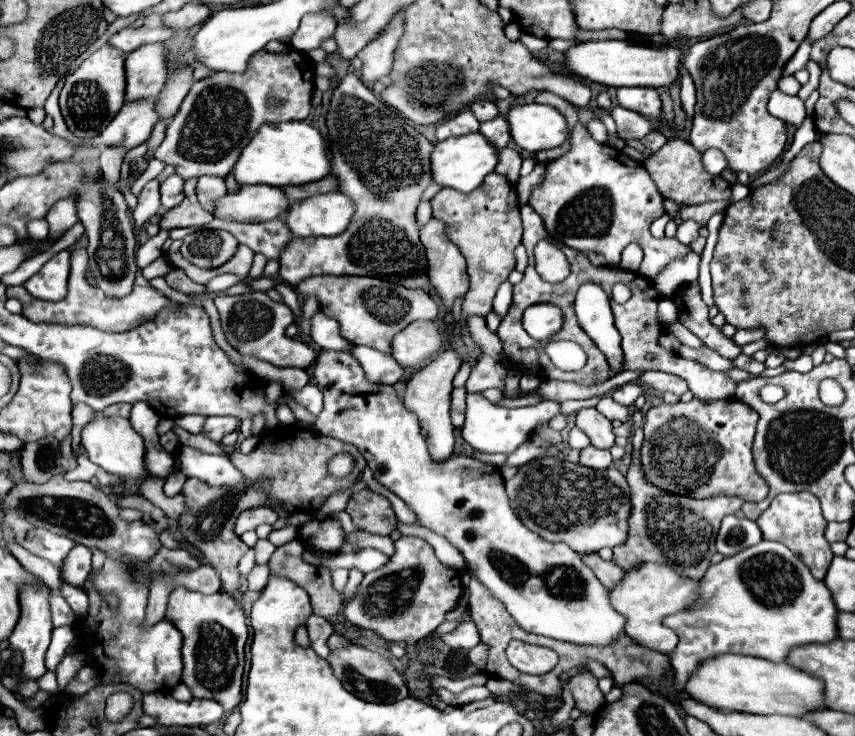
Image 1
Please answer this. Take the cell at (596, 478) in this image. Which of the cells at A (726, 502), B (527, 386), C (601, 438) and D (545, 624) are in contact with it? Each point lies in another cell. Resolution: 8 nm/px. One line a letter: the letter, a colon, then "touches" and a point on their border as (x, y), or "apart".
A: touches (630, 513)
B: apart
C: apart
D: touches (531, 529)

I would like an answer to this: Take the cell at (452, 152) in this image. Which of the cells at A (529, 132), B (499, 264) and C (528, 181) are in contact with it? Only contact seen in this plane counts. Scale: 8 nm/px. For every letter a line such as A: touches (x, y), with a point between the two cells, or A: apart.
A: apart
B: touches (472, 189)
C: apart

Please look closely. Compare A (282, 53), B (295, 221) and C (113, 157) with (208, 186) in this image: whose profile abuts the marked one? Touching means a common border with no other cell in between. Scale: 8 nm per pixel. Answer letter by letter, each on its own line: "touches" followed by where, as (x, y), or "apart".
A: touches (210, 175)
B: apart
C: apart

